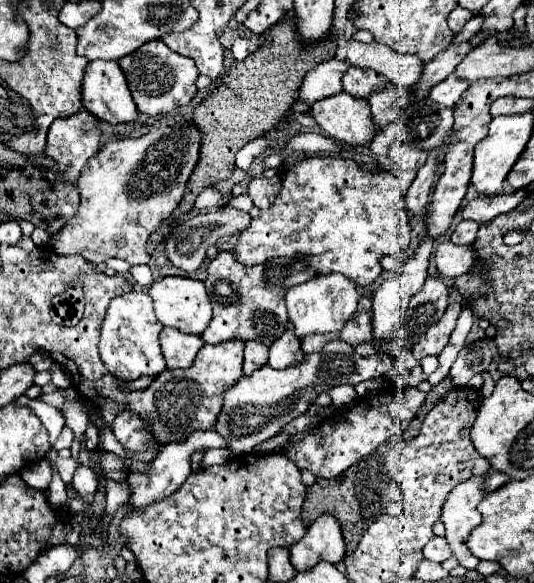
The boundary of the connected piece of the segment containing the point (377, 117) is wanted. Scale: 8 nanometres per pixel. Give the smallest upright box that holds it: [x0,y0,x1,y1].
[370,86,410,128]

